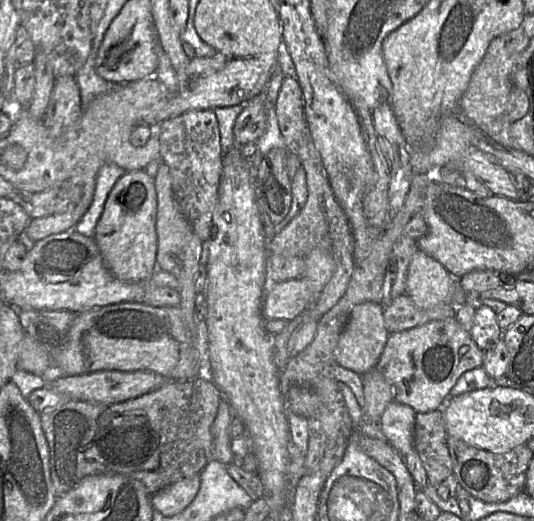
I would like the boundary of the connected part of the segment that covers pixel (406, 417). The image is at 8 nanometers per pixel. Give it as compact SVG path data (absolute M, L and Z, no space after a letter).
M391 401L383 412L379 427L386 441L403 457L414 447L416 412L412 407Z

